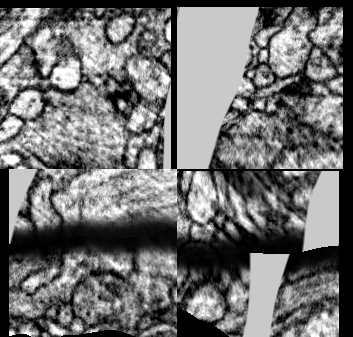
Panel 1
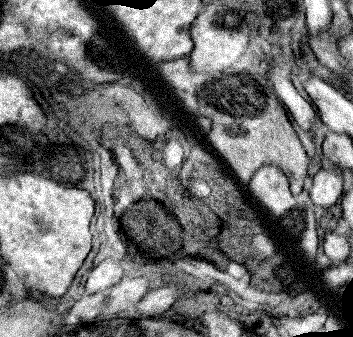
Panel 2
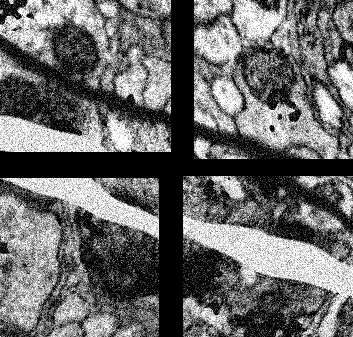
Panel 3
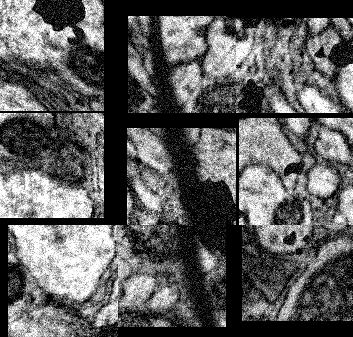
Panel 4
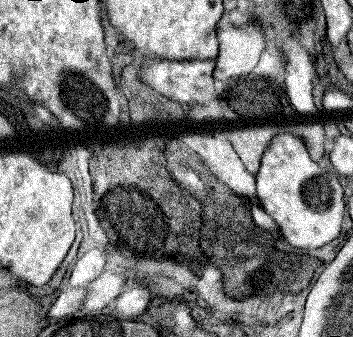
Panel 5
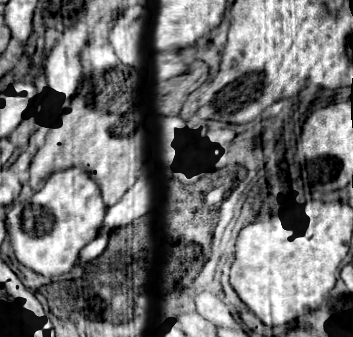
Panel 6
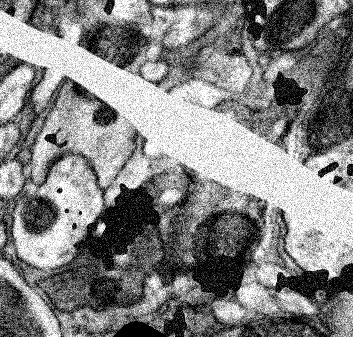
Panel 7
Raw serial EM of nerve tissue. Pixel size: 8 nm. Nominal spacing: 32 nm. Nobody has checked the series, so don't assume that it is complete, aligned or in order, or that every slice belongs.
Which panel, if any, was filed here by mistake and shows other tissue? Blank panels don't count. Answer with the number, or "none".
1

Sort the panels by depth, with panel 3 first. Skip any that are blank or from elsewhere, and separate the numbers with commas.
3, 4, 2, 7, 5, 6

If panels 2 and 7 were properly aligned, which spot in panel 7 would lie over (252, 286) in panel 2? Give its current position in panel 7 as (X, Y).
(142, 299)

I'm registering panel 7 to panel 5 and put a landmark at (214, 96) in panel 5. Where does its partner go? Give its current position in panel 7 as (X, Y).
(153, 40)

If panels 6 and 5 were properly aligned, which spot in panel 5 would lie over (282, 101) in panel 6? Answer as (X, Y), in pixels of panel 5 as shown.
(39, 105)

